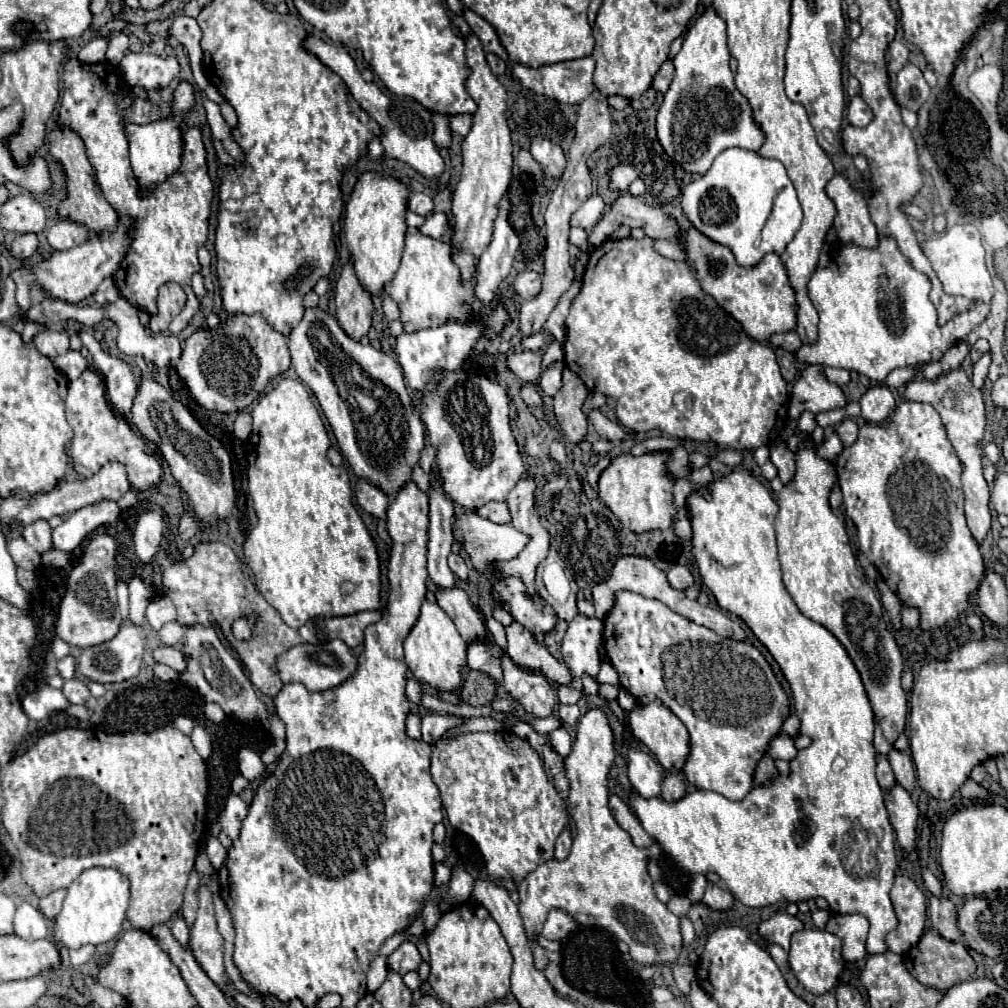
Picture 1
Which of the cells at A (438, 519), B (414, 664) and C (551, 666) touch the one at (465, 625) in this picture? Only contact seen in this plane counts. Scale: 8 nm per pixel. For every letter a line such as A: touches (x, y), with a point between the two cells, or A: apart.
A: touches (440, 586)
B: touches (452, 622)
C: apart

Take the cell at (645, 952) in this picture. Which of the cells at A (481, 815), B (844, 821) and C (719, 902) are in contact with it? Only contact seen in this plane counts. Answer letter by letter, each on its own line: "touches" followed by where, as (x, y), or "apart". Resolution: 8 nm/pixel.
A: touches (535, 868)
B: touches (660, 847)
C: apart

